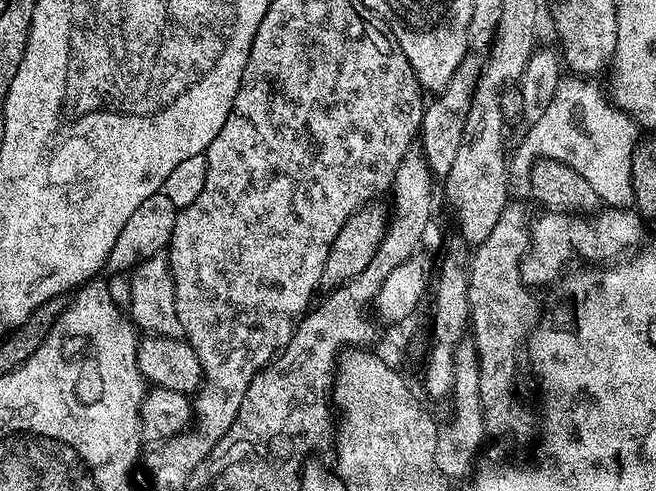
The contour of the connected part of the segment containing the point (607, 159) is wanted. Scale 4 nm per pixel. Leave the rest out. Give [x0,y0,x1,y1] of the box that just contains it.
[516,78,638,208]

